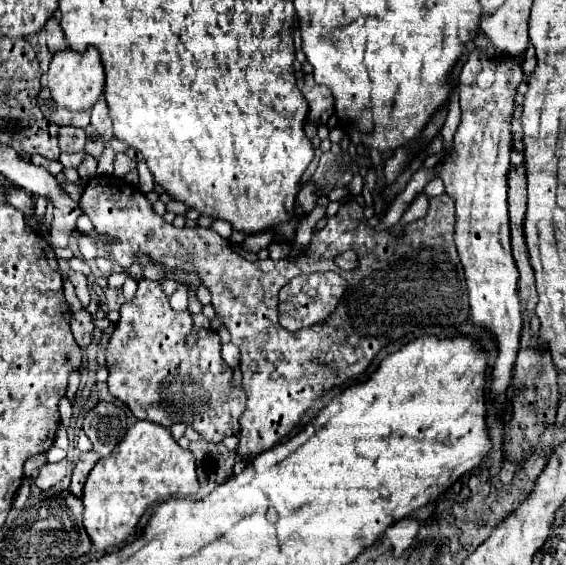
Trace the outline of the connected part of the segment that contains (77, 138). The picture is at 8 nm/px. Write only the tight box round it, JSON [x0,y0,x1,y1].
[60,127,86,153]

